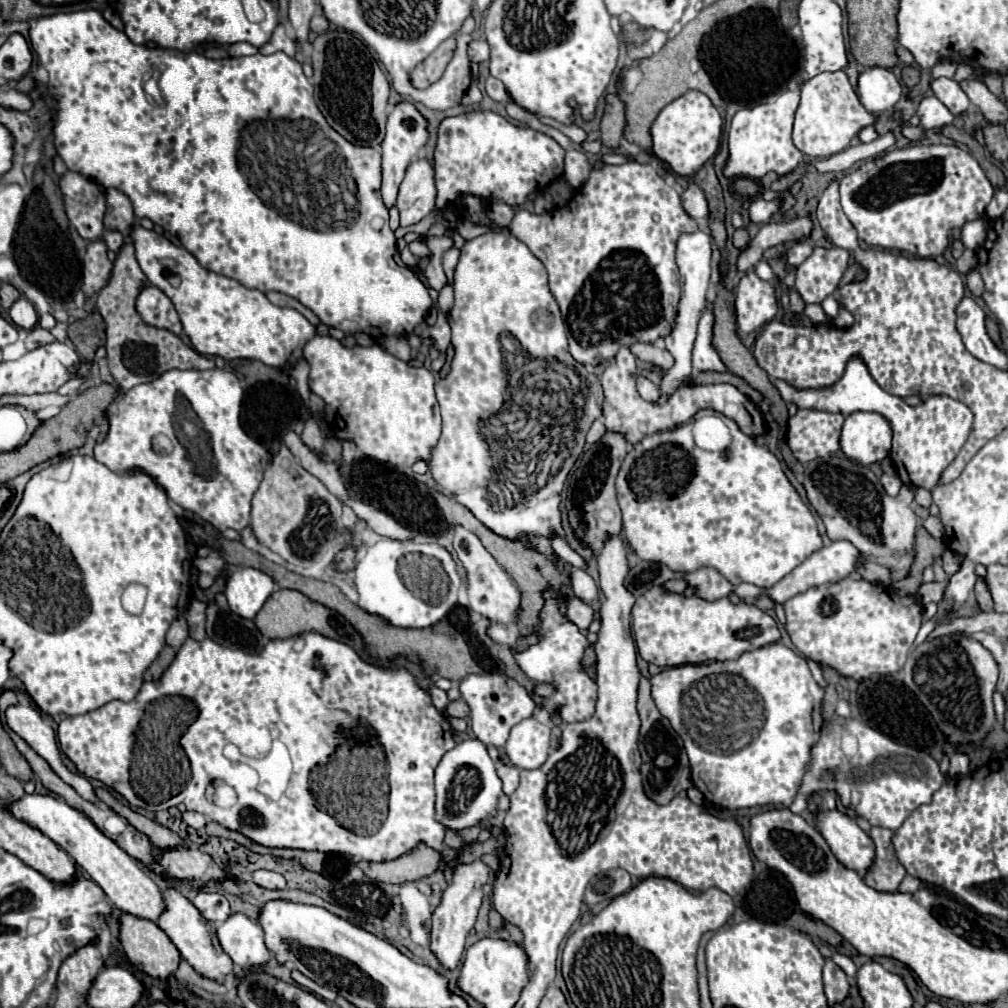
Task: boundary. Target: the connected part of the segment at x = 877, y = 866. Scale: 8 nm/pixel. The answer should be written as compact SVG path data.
M874 827L870 831L870 837L876 845L876 859L874 859L874 865L868 869L868 873L864 875L864 881L868 887L872 887L876 891L892 893L898 889L900 881L906 875L906 869L902 867L902 863L896 861L894 847L890 843L892 831Z

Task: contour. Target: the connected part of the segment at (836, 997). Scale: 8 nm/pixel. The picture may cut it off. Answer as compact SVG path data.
M826 959L826 965L824 965L824 991L830 1005L844 1001L850 991L846 973L832 959Z

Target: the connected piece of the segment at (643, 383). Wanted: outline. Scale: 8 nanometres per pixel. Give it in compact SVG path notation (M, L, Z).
M638 377L636 379L636 387L638 387L638 393L640 393L642 399L646 399L646 401L658 399L658 385L648 381L646 377Z

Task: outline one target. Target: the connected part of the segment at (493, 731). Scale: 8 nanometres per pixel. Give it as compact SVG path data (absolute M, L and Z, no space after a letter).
M494 673L468 675L460 683L460 693L462 693L462 699L470 707L470 725L472 725L476 739L482 741L484 745L494 745L498 749L504 747L510 735L510 729L522 719L532 717L532 711L536 707L532 701L532 695L520 683L516 683L510 677L506 677L504 681L502 677L496 677Z

